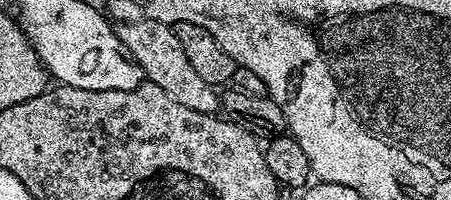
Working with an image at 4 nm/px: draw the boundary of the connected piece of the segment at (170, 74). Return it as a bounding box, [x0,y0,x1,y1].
[116,19,220,114]

